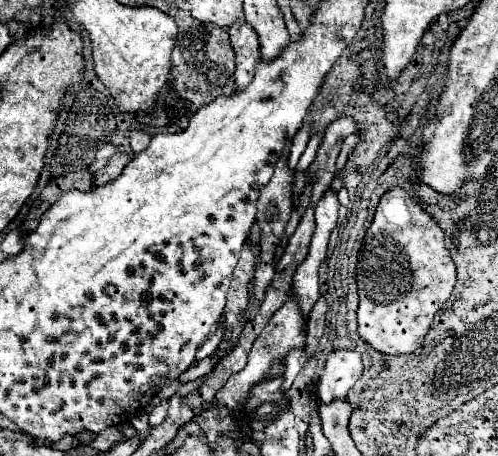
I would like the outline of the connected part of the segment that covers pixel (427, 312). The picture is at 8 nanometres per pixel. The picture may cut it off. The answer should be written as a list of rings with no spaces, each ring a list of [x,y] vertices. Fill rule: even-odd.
[[[392,187],[388,189],[374,213],[374,221],[368,227],[362,249],[358,255],[356,267],[356,283],[358,283],[358,335],[370,343],[376,351],[386,355],[404,355],[416,351],[428,329],[432,327],[436,311],[448,301],[454,283],[456,283],[456,265],[444,245],[444,233],[434,223],[434,219],[414,201],[404,189]]]

